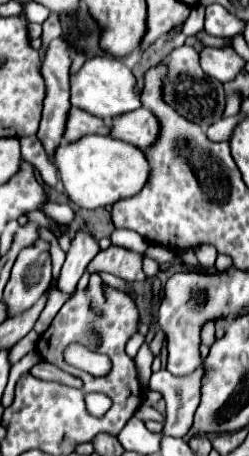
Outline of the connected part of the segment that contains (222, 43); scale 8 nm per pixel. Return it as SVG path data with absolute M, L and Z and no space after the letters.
M205 31L197 33L197 37L205 43L205 45L211 45L211 47L231 47L233 45L233 39L225 39L225 37L207 37Z

